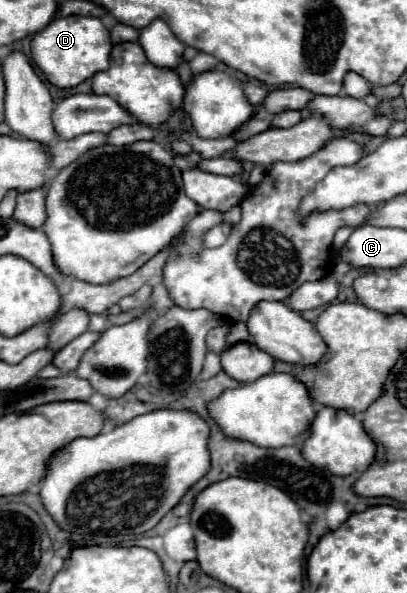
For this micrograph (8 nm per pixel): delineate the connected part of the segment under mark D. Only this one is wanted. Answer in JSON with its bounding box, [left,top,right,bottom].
[32,16,110,88]

